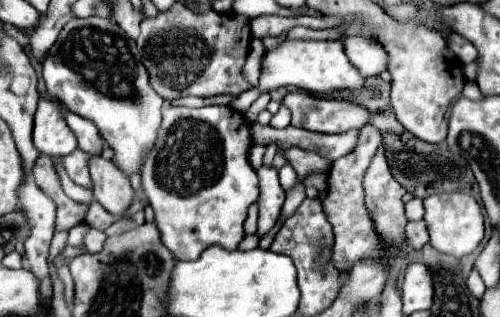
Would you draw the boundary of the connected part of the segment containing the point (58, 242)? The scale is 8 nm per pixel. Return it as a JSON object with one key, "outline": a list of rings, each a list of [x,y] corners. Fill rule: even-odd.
{"outline":[[[63,232],[63,234],[55,234],[55,236],[53,236],[51,252],[49,252],[49,264],[51,264],[53,258],[55,258],[57,254],[61,254],[61,250],[65,248],[65,240],[67,240],[67,232]]]}

